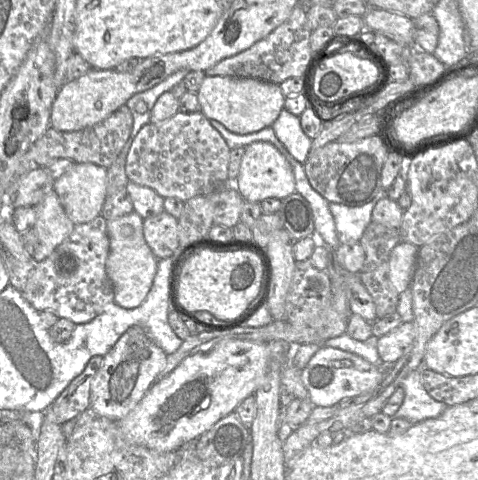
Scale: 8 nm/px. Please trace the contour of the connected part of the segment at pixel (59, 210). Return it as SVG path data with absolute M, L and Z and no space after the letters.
M49 192L36 206L37 244L33 259L40 262L52 252L72 233L75 224L67 216L55 192Z

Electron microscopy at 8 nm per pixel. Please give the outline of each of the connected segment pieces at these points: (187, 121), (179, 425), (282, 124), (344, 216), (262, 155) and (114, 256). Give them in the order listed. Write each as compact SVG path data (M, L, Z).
M178 112L168 120L148 123L137 134L126 159L129 181L154 189L164 198L176 197L187 201L209 195L229 184L228 167L231 149L210 120L202 113Z
M221 340L207 352L185 358L170 374L155 382L137 406L117 425L125 439L157 452L174 452L196 441L215 423L235 411L264 382L267 342Z
M284 108L273 123L272 128L291 155L304 164L311 149L312 139L304 133L300 117Z
M383 190L373 200L360 206L348 206L334 202L329 203L340 244L352 244L360 241L365 229L372 222L374 207L385 196L387 196L387 191Z
M264 141L254 142L246 147L234 186L245 201L258 203L268 198L282 200L296 191L290 163L273 144Z
M135 211L107 220L110 251L106 260L106 272L113 286L114 302L126 309L133 309L142 304L157 272L158 259L145 241L143 221Z

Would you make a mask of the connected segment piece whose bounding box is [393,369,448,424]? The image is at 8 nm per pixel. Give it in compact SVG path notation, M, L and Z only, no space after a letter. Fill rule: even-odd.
M412 371L402 382L405 398L393 417L405 418L413 424L440 416L448 406L435 400L426 391L421 373Z

